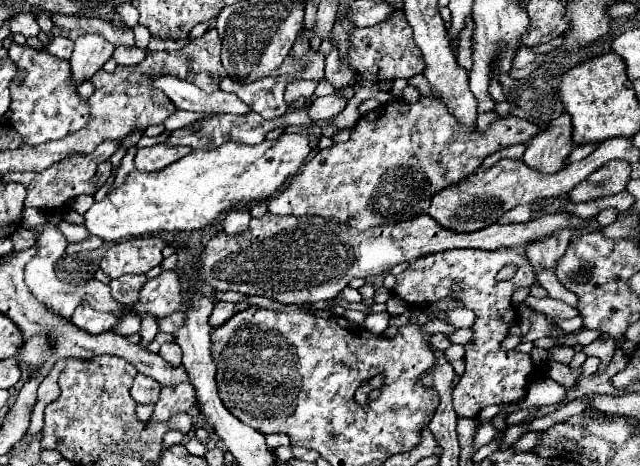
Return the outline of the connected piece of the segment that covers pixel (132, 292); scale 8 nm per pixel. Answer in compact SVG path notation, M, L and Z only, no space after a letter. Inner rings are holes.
M122 275L118 279L110 281L110 289L112 289L112 297L118 303L134 303L138 299L138 291L140 287L146 283L146 275Z

